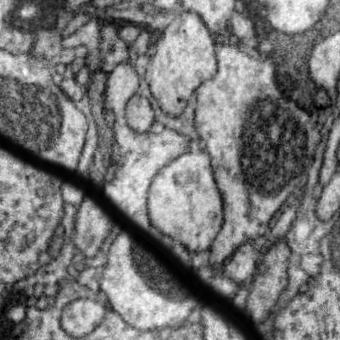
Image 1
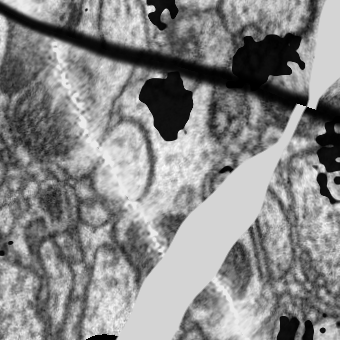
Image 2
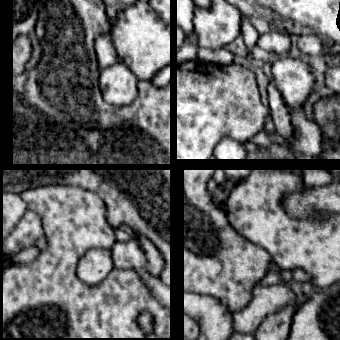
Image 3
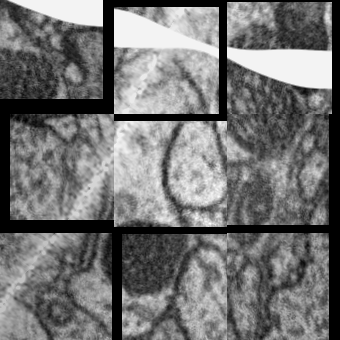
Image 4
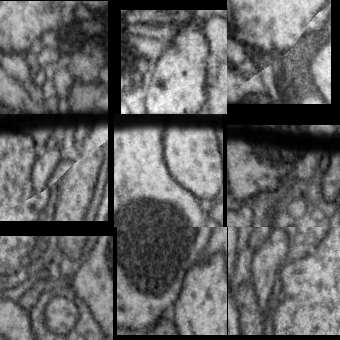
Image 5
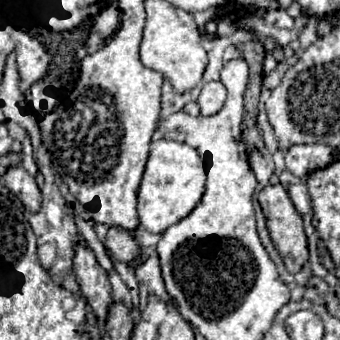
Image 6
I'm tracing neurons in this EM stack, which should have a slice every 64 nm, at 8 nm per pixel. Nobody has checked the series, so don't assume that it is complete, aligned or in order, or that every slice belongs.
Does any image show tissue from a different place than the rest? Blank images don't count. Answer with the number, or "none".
3

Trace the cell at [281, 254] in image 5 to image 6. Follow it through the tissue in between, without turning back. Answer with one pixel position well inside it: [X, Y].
[93, 283]

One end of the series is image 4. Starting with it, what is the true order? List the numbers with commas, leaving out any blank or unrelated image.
4, 2, 5, 6, 1

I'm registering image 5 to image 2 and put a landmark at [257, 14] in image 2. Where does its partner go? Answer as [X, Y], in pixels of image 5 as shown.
[38, 26]

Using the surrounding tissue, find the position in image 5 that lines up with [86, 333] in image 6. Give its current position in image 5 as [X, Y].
[280, 299]

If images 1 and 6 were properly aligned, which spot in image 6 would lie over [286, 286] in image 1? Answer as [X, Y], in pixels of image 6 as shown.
[73, 276]

